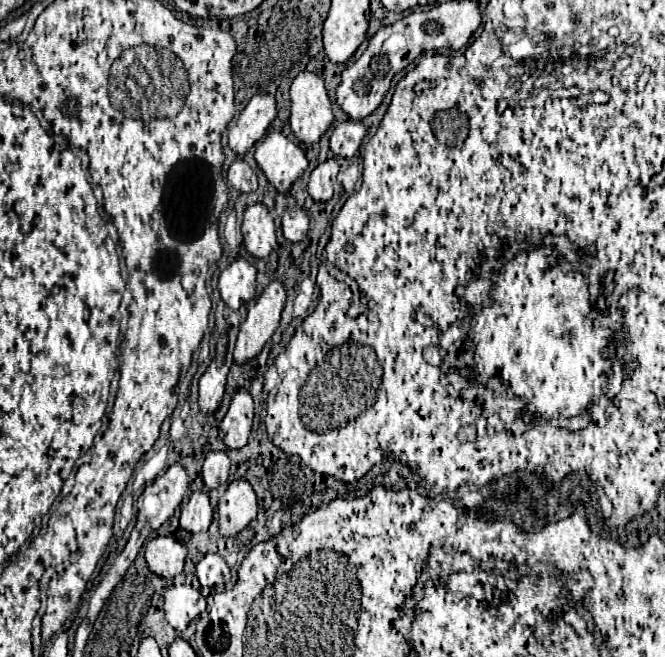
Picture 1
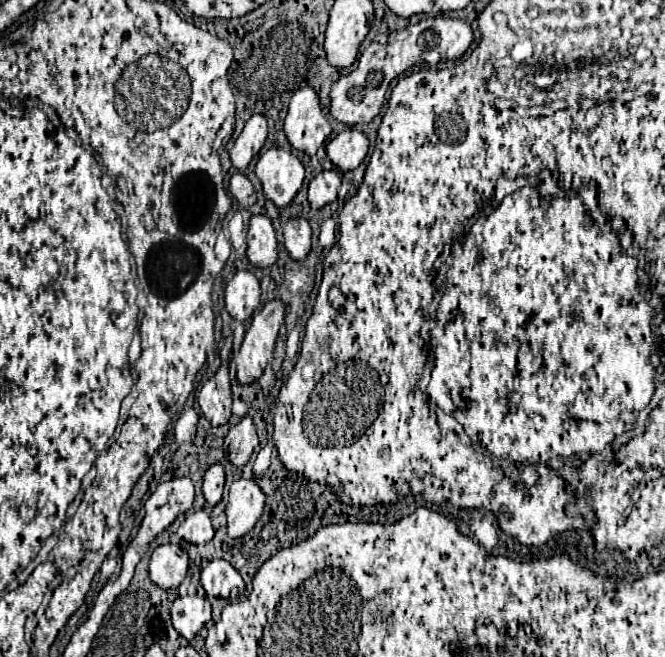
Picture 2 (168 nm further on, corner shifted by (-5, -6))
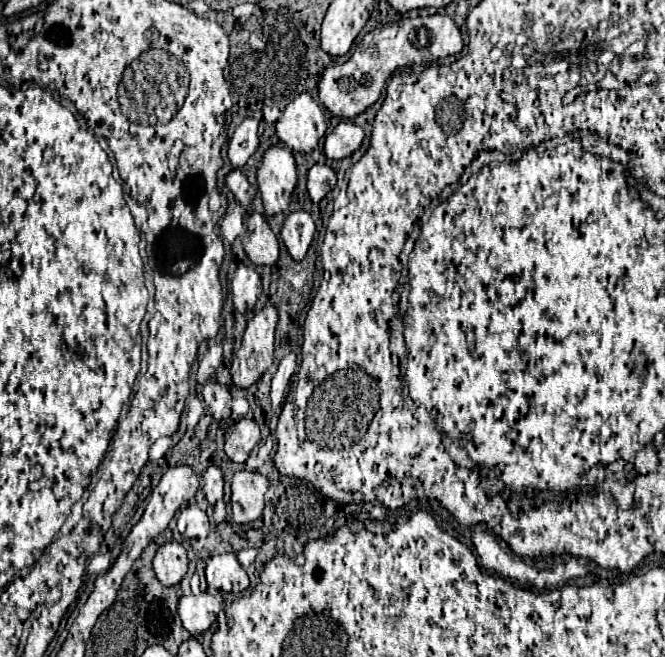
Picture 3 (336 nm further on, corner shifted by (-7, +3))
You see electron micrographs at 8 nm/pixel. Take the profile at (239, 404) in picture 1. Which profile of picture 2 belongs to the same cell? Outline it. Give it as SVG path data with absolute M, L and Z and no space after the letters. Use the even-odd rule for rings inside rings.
M245 415L235 427L229 429L225 437L225 445L227 445L227 459L235 467L243 467L249 461L253 449L259 445L255 425L249 415Z

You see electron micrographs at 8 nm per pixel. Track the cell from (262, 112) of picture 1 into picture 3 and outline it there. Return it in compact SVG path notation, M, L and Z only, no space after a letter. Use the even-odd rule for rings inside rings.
M249 116L249 118L245 118L237 126L233 138L229 140L229 152L227 152L227 156L229 156L229 160L231 160L231 164L235 168L237 166L245 166L245 162L255 154L255 150L259 146L257 128L259 128L259 120L253 118L253 116Z

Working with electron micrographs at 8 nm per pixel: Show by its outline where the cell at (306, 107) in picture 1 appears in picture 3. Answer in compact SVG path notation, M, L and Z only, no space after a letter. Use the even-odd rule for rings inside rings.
M309 92L295 96L277 122L277 136L285 146L297 152L315 150L319 140L325 136L325 130L325 114Z

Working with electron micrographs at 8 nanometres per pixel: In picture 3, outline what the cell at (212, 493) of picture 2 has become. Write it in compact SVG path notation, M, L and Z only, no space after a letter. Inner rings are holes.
M209 466L203 474L203 492L209 504L223 500L223 474L219 466Z

